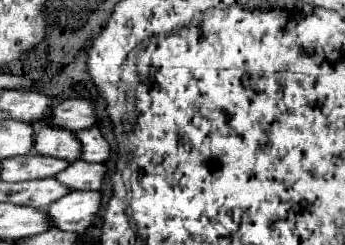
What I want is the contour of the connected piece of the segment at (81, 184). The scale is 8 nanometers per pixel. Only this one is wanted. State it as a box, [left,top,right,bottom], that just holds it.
[55,160,107,190]

